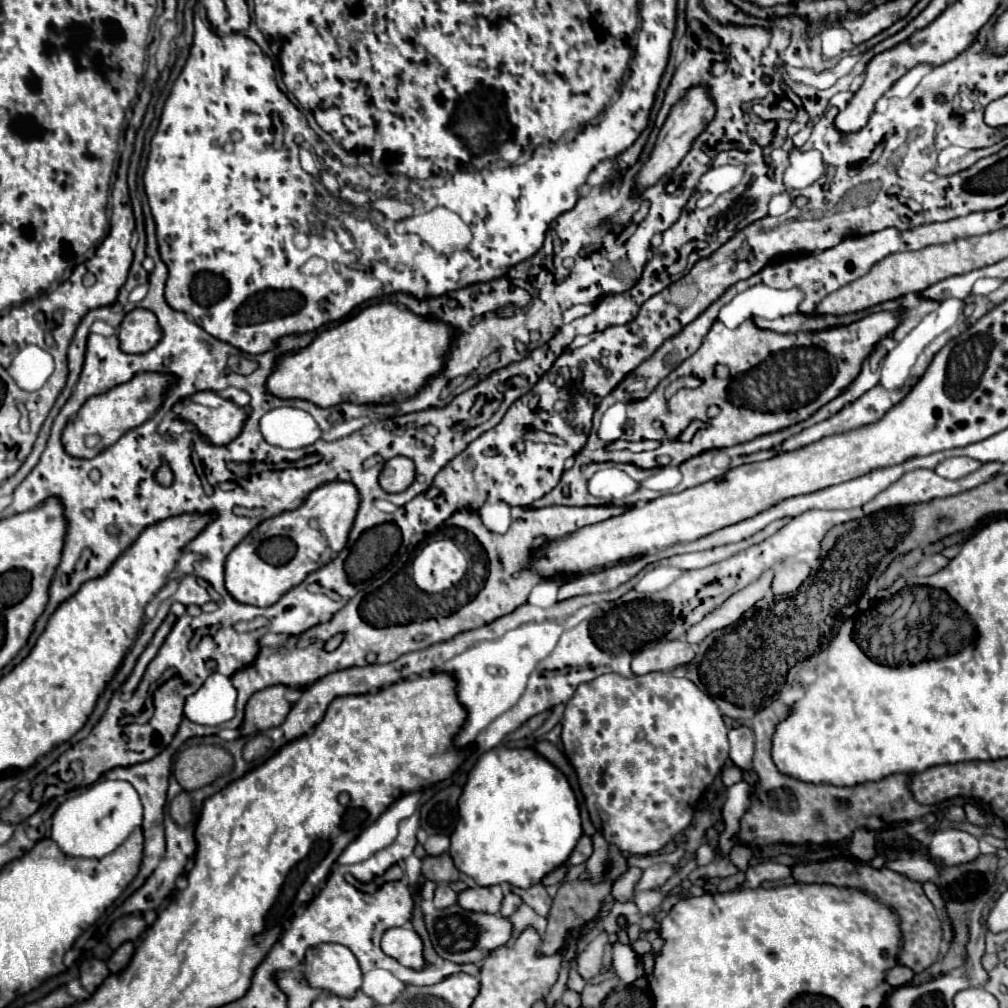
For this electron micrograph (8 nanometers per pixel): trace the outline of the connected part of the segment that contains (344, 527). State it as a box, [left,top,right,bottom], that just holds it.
[226,481,358,607]

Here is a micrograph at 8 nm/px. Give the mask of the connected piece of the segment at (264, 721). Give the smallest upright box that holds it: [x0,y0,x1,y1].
[242,685,292,735]

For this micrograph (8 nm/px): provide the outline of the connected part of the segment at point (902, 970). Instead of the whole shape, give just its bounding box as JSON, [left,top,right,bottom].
[886,965,914,987]

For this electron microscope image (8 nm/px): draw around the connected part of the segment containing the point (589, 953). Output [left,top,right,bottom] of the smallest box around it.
[576,933,608,981]

